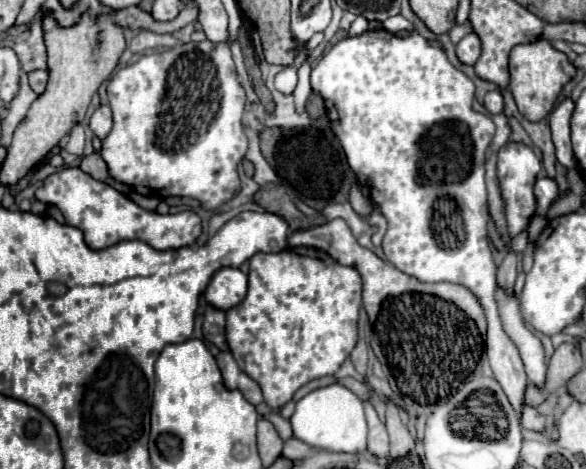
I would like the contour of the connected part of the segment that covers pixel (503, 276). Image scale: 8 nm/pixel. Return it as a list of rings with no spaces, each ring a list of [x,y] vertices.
[[[507,250],[503,262],[497,268],[497,282],[499,282],[499,286],[503,286],[507,290],[513,290],[515,276],[517,276],[517,252]]]

